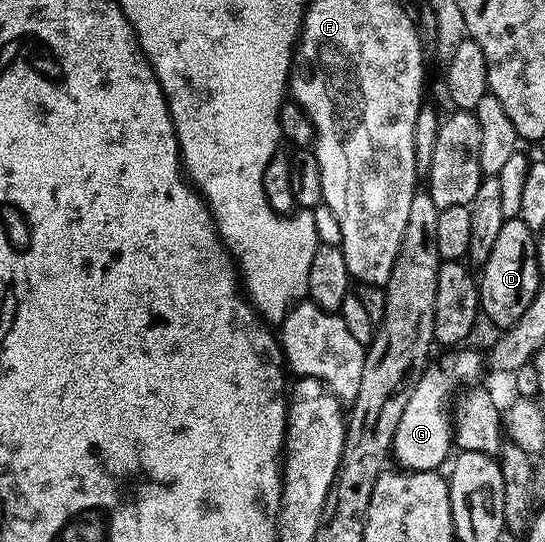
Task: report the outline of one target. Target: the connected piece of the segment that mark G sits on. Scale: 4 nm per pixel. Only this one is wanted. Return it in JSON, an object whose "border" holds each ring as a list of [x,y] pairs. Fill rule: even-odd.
{"border":[[[460,346],[455,350],[448,350],[440,361],[429,363],[420,381],[414,386],[410,394],[410,402],[406,402],[406,411],[398,421],[398,430],[394,430],[394,442],[390,453],[393,461],[397,460],[401,469],[409,472],[435,472],[443,469],[449,459],[448,451],[453,451],[452,439],[453,421],[450,419],[450,409],[457,395],[456,387],[465,380],[465,385],[477,383],[480,371],[485,371],[486,360],[479,356],[469,346]],[[453,395],[453,396],[452,396]],[[448,456],[448,457],[447,457]]]}

